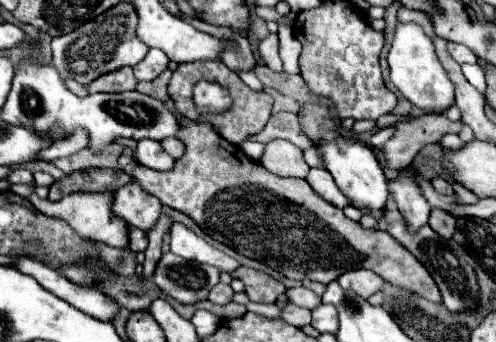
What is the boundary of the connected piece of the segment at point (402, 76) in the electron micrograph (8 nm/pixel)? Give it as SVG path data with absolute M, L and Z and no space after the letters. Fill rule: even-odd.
M398 24L396 38L388 54L388 64L392 84L412 106L432 114L444 114L454 104L454 84L450 82L446 70L436 58L432 40L422 32L418 24Z

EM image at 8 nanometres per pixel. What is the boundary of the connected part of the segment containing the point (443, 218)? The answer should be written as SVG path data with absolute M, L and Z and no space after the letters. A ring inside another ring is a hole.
M434 208L432 210L432 214L430 214L430 228L434 230L434 232L438 232L442 238L452 238L454 236L454 224L456 224L456 218L452 216L452 214L448 214L448 212L444 212L444 210L438 210L438 208Z

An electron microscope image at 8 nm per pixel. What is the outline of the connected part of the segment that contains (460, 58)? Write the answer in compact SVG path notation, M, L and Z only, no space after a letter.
M448 42L448 52L450 52L450 56L458 62L458 64L476 64L478 62L478 58L476 58L476 54L470 50L470 48L466 48L466 46L462 46L462 44L454 44L454 42Z

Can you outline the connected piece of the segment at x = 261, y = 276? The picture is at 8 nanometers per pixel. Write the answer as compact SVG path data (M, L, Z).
M240 266L230 274L232 274L232 278L238 278L244 282L252 302L276 302L276 298L282 292L286 292L286 286L282 282L278 282L276 278L272 278L260 270L254 270L254 268Z

